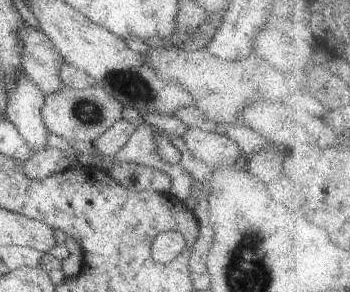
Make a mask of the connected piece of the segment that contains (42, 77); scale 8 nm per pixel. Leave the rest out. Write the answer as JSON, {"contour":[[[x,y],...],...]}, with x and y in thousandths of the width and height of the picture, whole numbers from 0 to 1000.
{"contour":[[[77,79],[46,103],[57,137],[57,233],[126,325],[166,315],[180,295],[166,233],[180,205],[137,127]]]}

